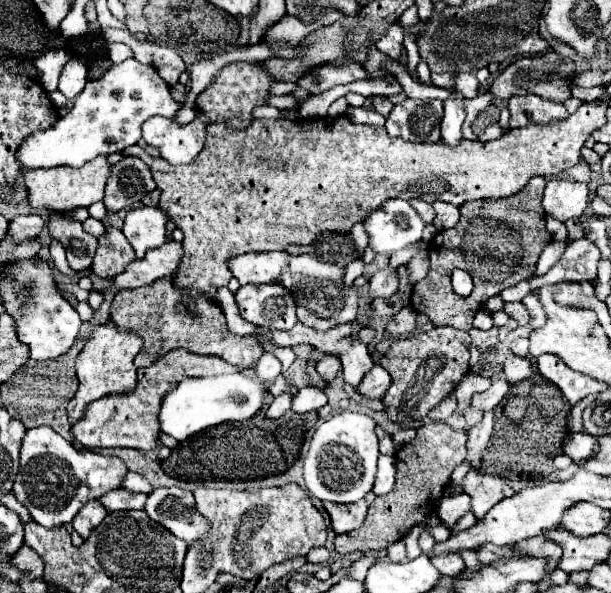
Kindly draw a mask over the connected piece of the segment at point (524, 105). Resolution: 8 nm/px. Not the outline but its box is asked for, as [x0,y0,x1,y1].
[507,94,569,128]

